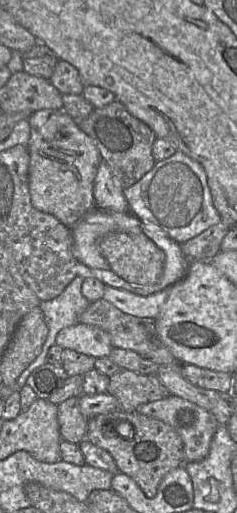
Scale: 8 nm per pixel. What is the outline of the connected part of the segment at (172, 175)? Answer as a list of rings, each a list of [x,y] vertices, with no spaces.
[[[176,151],[172,156],[156,162],[139,181],[124,189],[123,194],[129,205],[129,212],[137,217],[144,227],[156,230],[179,244],[187,242],[207,228],[221,222],[221,217],[212,201],[204,168],[181,151]]]

